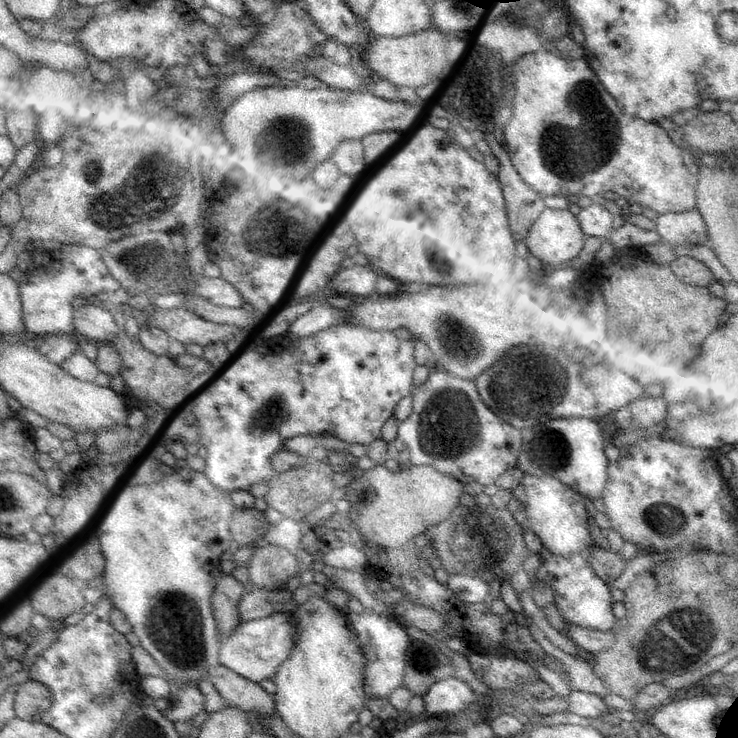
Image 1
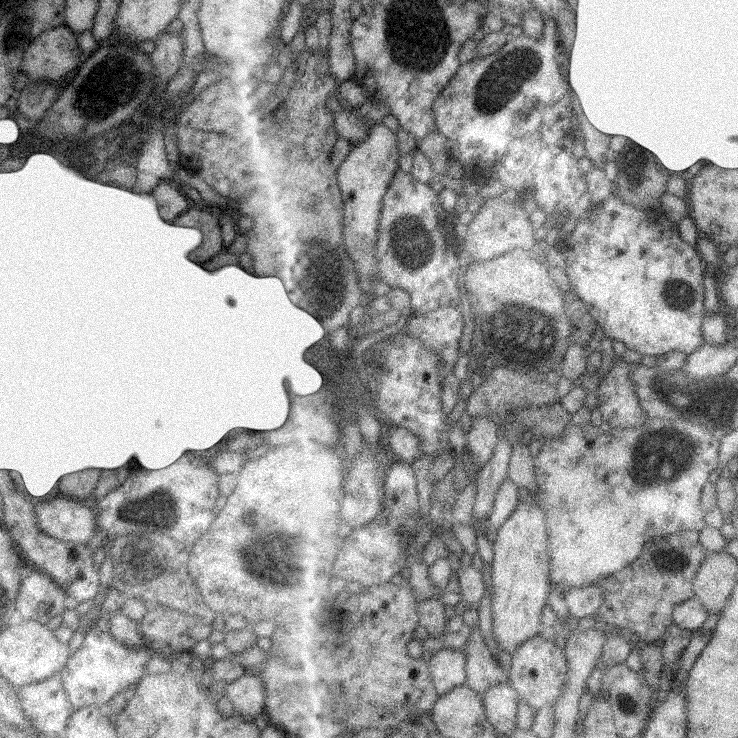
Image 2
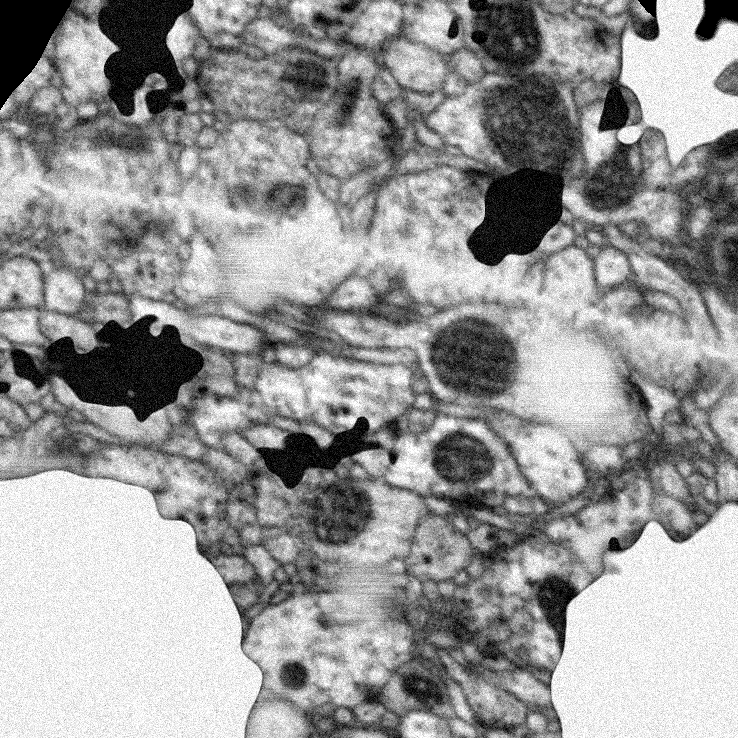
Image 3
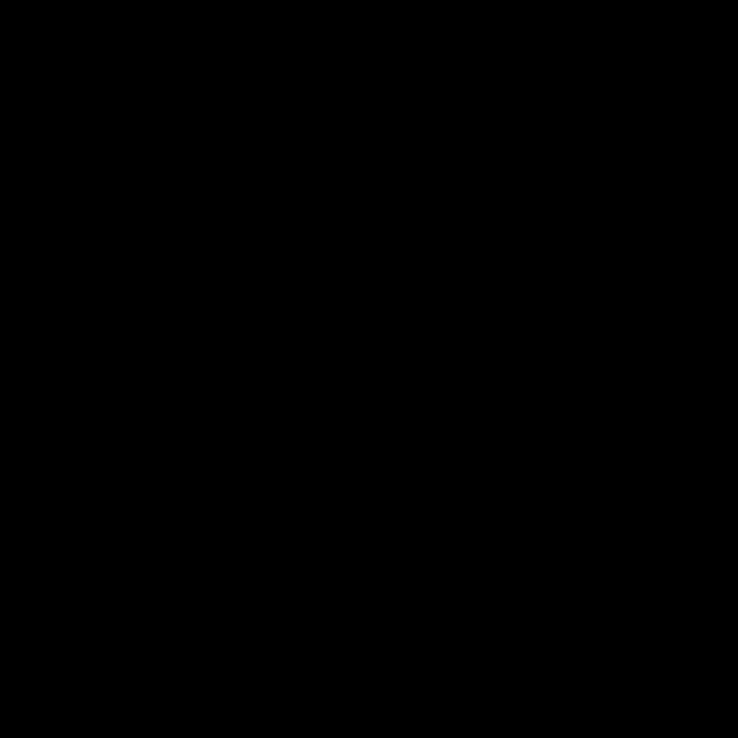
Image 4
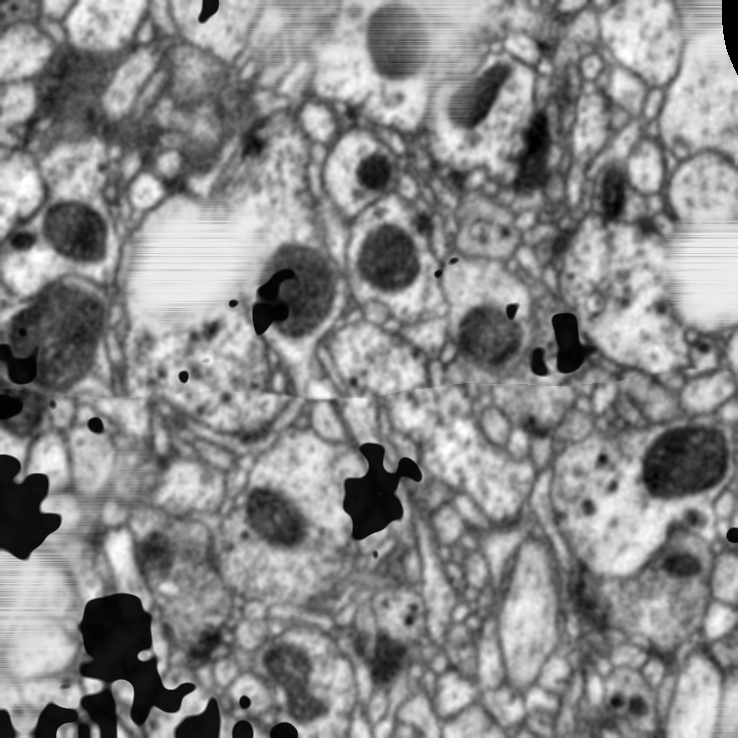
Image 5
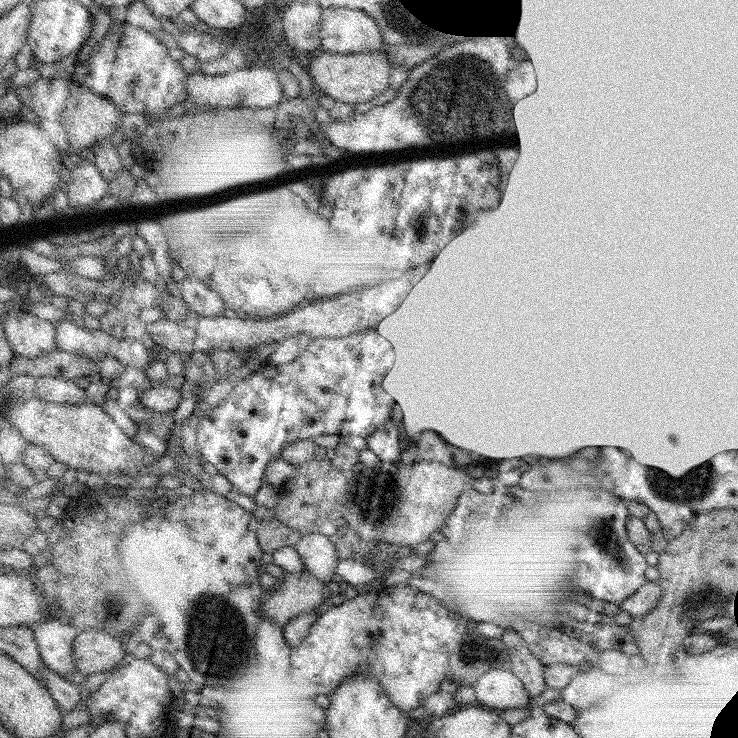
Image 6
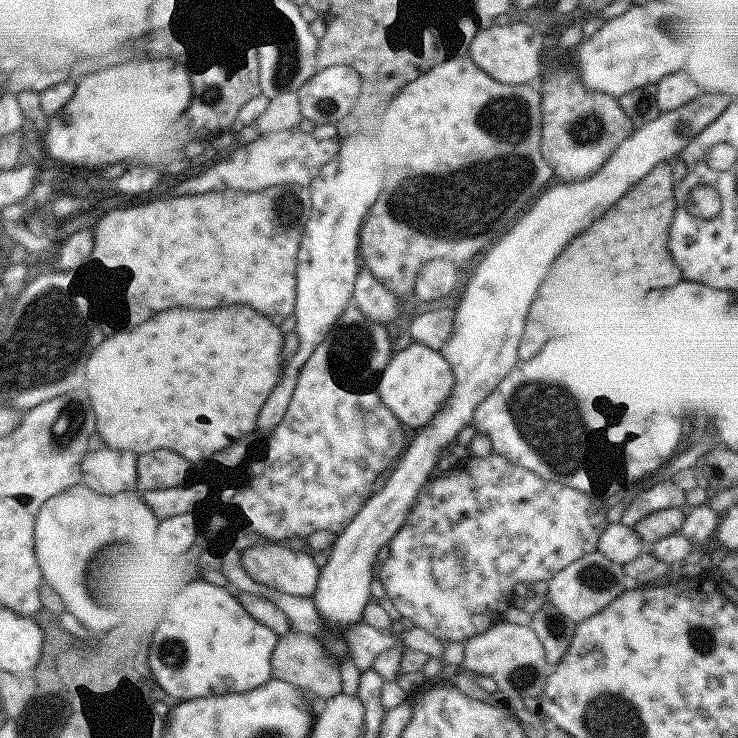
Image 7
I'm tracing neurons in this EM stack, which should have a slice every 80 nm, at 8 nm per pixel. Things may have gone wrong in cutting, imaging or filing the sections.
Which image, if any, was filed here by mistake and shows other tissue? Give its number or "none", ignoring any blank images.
7

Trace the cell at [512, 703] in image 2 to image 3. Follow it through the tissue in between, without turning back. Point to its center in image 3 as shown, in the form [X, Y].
[18, 327]

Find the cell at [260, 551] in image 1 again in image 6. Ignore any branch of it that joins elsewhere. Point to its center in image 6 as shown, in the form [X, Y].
[298, 594]

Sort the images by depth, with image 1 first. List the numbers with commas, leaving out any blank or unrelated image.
1, 6, 5, 3, 2

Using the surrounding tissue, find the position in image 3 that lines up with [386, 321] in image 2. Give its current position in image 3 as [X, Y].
[405, 405]

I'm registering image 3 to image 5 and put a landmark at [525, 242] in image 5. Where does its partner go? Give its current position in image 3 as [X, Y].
[411, 583]

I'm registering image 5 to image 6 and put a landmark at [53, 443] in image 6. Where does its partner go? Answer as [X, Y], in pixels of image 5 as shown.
[535, 658]

